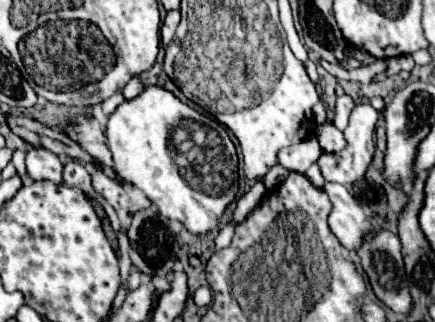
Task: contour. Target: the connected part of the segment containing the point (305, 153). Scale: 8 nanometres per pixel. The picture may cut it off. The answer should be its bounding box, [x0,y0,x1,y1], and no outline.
[277,136,321,172]

